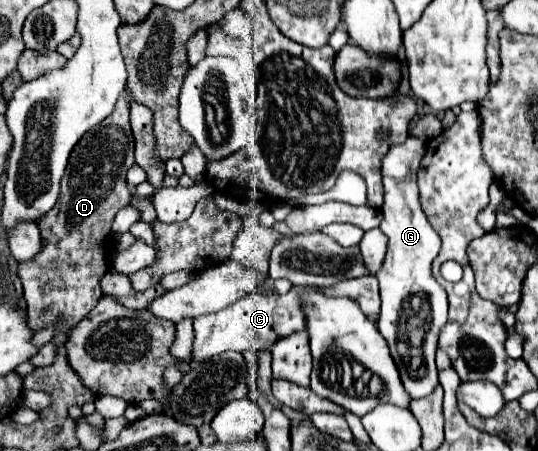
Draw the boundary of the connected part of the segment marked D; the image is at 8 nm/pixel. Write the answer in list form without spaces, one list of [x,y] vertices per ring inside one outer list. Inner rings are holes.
[[[122,96],[114,112],[78,140],[60,182],[58,202],[38,220],[42,248],[34,258],[18,264],[28,304],[28,324],[34,332],[50,326],[56,328],[56,334],[70,332],[102,298],[100,278],[110,270],[110,262],[106,262],[96,242],[102,240],[112,246],[110,224],[116,212],[130,202],[126,170],[134,164],[134,138],[128,114],[130,106]]]

